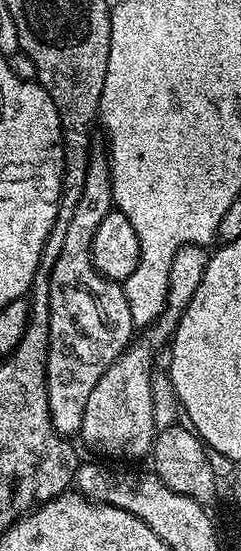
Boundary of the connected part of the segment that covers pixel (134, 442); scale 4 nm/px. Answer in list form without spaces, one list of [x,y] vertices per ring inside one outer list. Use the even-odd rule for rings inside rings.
[[[135,342],[101,376],[90,393],[79,433],[80,440],[91,451],[123,460],[146,457],[152,451],[157,435],[152,403],[154,370],[152,350]]]

